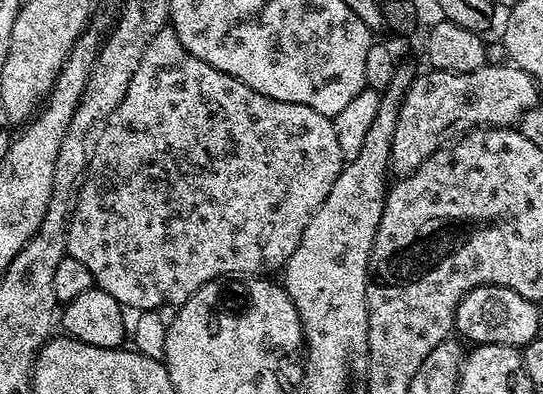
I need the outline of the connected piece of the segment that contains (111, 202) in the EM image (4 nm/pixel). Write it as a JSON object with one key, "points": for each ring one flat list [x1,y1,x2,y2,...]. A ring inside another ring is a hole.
{"points":[[159,31,146,45,123,101,115,107,95,136,87,170,75,192,74,206,68,216,68,236,64,242,67,258,82,261,82,265,90,269,93,284,99,290,110,293,110,297,114,297,114,301,118,301,125,309,133,307,136,313,159,312,167,303,172,309,179,308,197,289,215,279,264,277,272,273,268,271,279,272,294,249,298,249,298,241,302,241,306,225,322,205,322,201,326,201,326,193,330,193,330,185,334,185,345,162,338,145,336,124,329,116,314,113,314,109,306,105,274,101,274,97,266,97,250,89,250,85,242,85,242,81,194,57,182,45,182,41,178,41,175,31]]}

